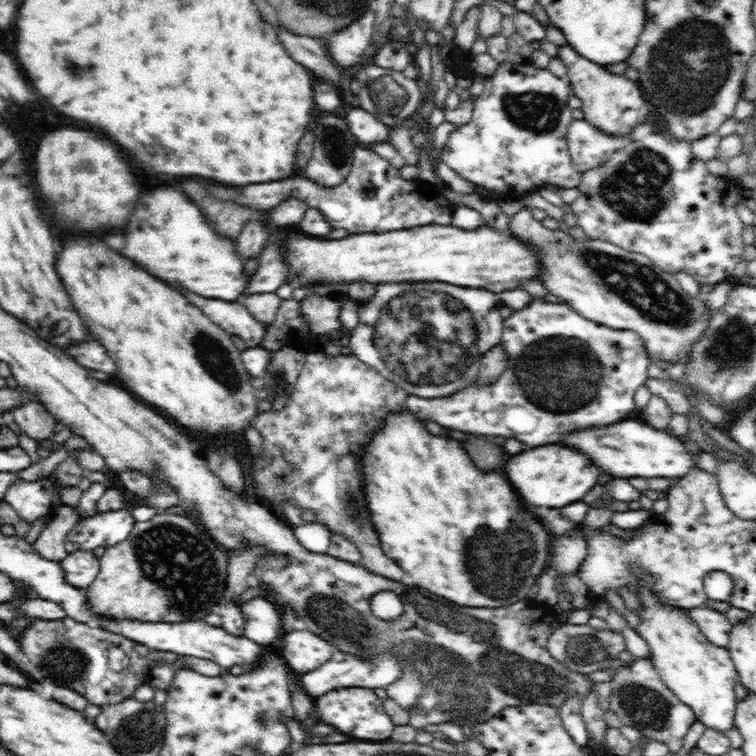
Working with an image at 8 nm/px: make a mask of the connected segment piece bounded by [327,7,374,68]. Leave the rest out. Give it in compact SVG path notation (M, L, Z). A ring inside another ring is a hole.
M374 9L366 11L347 27L331 33L327 40L328 54L340 68L354 66L362 60L364 50L370 45L374 26Z

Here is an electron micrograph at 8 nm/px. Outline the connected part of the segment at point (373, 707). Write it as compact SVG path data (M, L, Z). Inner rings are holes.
M344 687L331 690L314 700L315 709L320 712L326 724L338 728L342 734L354 734L356 738L382 740L391 736L395 724L390 716L384 716L383 701L376 696L374 689L364 687Z

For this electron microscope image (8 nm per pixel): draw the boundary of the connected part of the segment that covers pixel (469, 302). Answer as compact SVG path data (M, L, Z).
M418 281L376 283L374 296L358 307L358 324L348 336L349 347L358 360L395 382L409 395L428 399L450 396L474 383L480 370L479 356L501 342L504 319L499 310L502 302L485 288L462 288L456 292L457 300L444 293L418 288L422 284Z

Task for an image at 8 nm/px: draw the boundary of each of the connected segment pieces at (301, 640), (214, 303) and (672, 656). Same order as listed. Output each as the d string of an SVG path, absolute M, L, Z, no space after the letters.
M294 630L283 635L280 655L288 668L298 674L316 670L332 658L334 645L308 630Z
M188 289L180 291L188 301L194 303L214 324L222 327L230 336L239 336L250 348L261 346L260 342L268 324L258 322L242 303L206 298Z
M637 567L633 571L634 589L643 603L638 616L640 625L636 632L648 643L650 661L664 684L675 694L685 706L690 707L696 716L696 721L702 722L708 728L725 733L734 724L736 706L736 694L734 683L738 681L738 673L726 647L712 645L685 610L666 605L658 601L656 593L652 591L654 579L644 575L642 568Z

